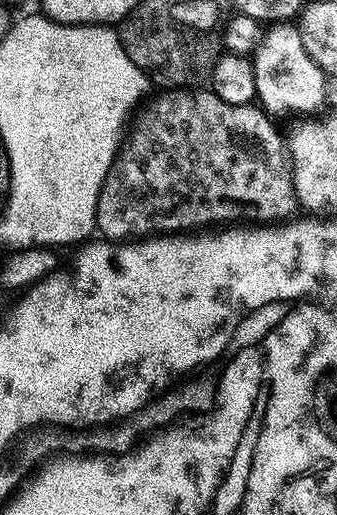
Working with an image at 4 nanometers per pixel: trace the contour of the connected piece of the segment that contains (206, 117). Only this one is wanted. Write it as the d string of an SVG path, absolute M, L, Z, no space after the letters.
M165 90L161 97L142 114L136 117L131 131L124 137L123 143L117 150L113 165L109 168L107 178L99 190L97 199L96 231L102 232L104 239L109 242L129 242L134 238L152 238L158 234L189 234L194 230L205 230L208 224L213 226L237 226L248 222L253 226L276 226L288 222L298 215L299 205L295 194L295 178L293 177L293 163L289 157L289 146L284 135L277 133L272 119L260 107L253 104L231 106L223 102L223 98L216 96L212 90Z

